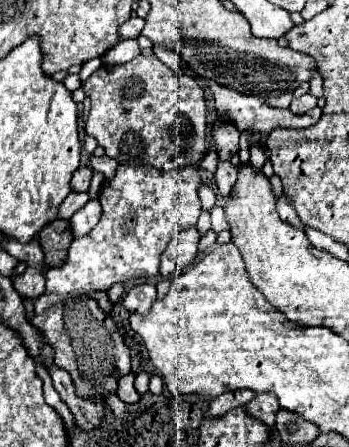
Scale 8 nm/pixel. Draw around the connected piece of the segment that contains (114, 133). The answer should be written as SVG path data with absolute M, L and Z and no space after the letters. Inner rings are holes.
M136 56L128 64L120 66L102 66L94 72L82 88L90 96L90 114L86 120L86 134L94 136L98 144L106 150L106 156L118 160L120 164L140 166L150 164L160 172L168 172L180 166L198 166L206 154L206 124L202 120L194 122L192 116L206 114L206 98L204 88L198 84L196 78L172 70L170 66L162 64L156 56Z

